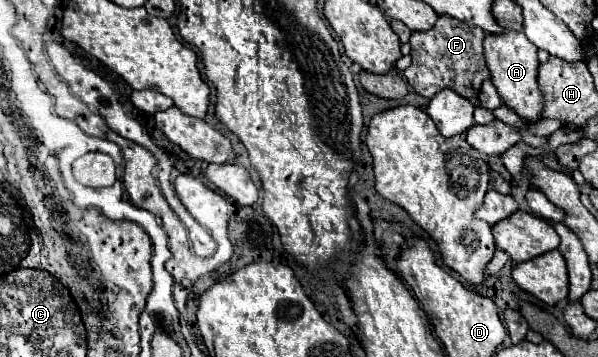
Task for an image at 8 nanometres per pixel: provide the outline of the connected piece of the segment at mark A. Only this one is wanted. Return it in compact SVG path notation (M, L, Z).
M505 30L499 36L485 36L485 62L491 70L493 86L497 88L505 106L509 106L519 118L527 120L529 124L537 124L543 116L543 94L537 84L537 46L529 42L523 32L509 32Z

